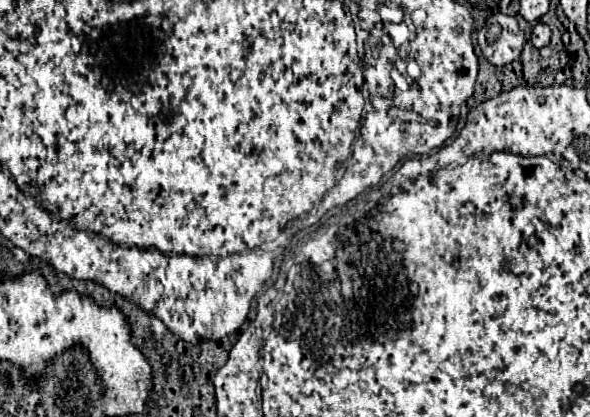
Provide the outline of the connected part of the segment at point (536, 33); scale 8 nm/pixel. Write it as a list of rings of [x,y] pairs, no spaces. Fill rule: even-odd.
[[[537,23],[537,25],[533,27],[533,33],[531,33],[531,43],[533,43],[533,47],[541,49],[541,47],[549,45],[549,35],[551,35],[549,27],[543,25],[543,23]]]

